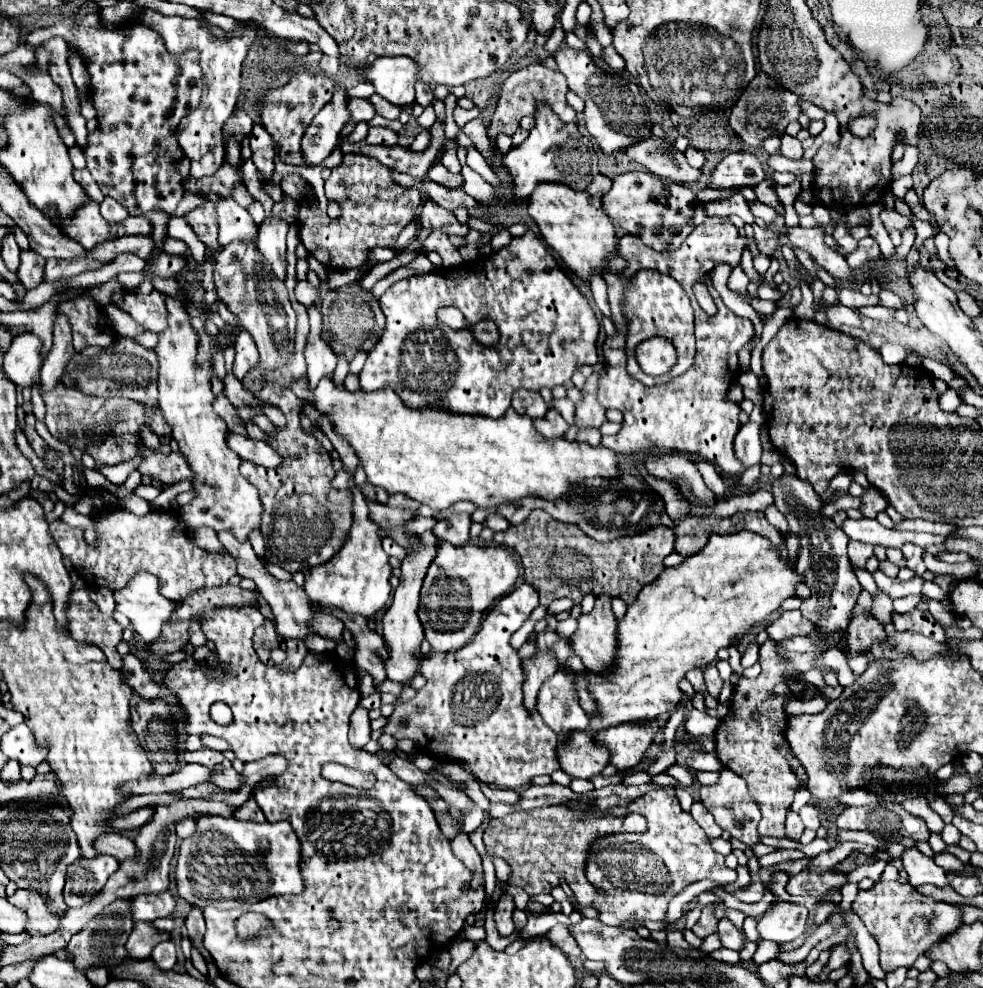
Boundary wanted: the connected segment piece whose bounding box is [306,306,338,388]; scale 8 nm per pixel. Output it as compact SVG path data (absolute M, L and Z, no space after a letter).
M308 306L310 336L308 336L308 344L306 344L308 380L312 382L310 386L316 388L316 384L324 376L332 376L338 358L334 356L334 352L330 350L330 346L324 340L320 340L320 330L322 330L322 316L320 316L320 312L310 312L310 310L318 310L318 308L316 306Z

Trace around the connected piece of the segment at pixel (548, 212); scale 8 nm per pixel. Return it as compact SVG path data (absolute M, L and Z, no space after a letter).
M542 182L530 194L528 212L532 220L538 224L540 234L544 236L546 244L560 256L562 264L574 272L582 282L592 280L594 274L602 276L604 270L618 274L624 270L626 262L618 254L616 244L616 228L608 214L604 214L602 196L590 196L588 192L574 192L564 184L558 182Z

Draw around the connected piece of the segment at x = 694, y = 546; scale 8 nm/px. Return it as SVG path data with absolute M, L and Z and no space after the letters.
M684 518L676 522L676 528L674 528L676 552L682 556L690 556L698 552L706 544L714 526L716 526L714 518Z

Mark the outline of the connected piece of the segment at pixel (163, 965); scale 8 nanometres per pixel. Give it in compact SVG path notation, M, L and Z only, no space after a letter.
M168 940L168 942L158 944L158 946L154 948L154 952L152 952L152 962L154 962L154 966L156 966L158 970L162 970L162 972L172 970L174 964L176 964L176 946L174 946L174 942Z

